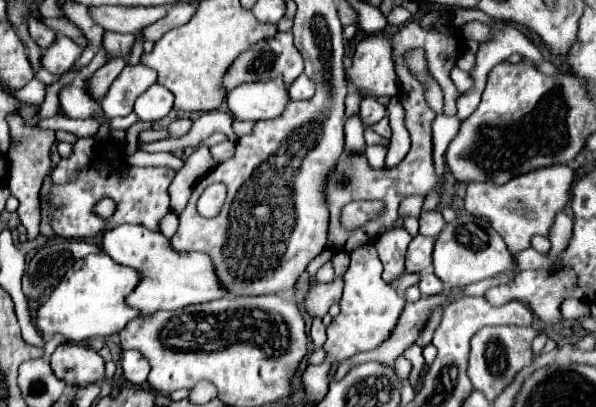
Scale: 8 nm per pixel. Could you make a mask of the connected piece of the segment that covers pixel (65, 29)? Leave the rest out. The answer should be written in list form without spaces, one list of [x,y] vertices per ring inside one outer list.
[[[45,19],[45,23],[51,27],[51,29],[57,29],[57,33],[61,35],[67,35],[67,37],[73,37],[73,41],[81,43],[81,47],[85,47],[85,37],[81,33],[79,27],[75,27],[73,23],[65,21],[65,19]]]

